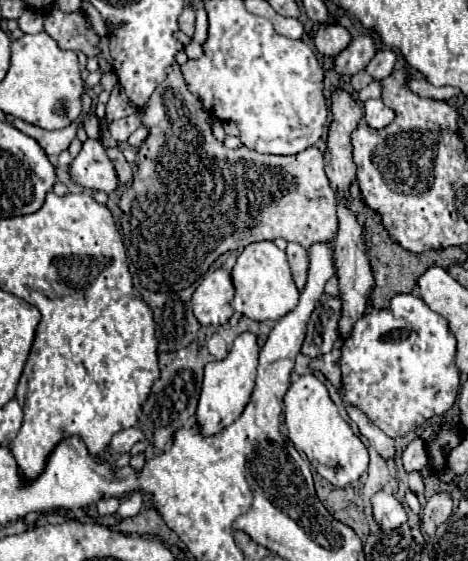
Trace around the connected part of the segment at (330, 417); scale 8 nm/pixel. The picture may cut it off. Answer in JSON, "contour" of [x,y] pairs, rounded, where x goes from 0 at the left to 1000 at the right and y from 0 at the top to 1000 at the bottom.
{"contour":[[[637,670],[607,706],[607,752],[615,781],[637,802],[645,802],[675,841],[722,870],[761,859],[786,834],[786,802],[774,784],[756,774],[748,756],[726,742],[718,720],[705,713],[697,688],[671,670]]]}

